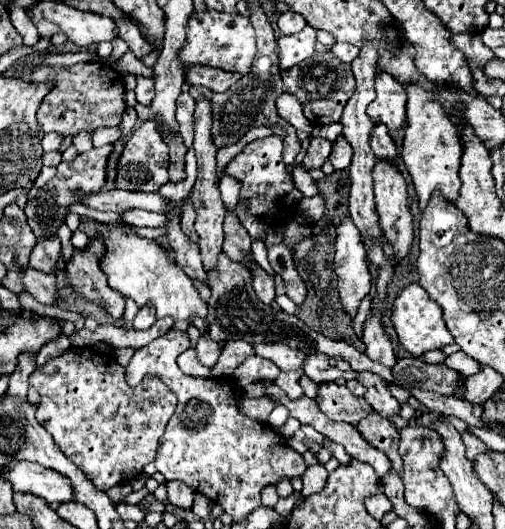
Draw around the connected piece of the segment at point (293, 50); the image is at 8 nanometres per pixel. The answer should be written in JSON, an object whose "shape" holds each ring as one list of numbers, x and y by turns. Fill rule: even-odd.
{"shape":[[307,25,301,33,297,35,281,35,277,39,277,47,279,47,279,69,287,71,291,67,295,67,297,63,301,63,303,59,307,59,309,55,313,55,315,51,315,29,311,25]]}

